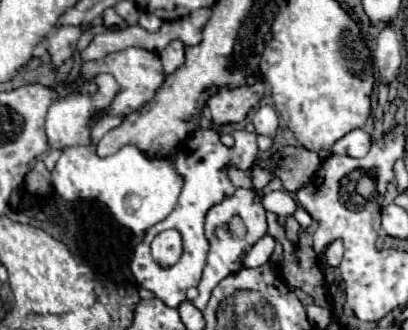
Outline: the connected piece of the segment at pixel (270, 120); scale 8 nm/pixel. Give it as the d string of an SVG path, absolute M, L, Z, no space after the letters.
M261 106L255 116L253 116L253 124L257 134L265 134L265 136L275 136L277 126L279 126L279 118L273 106Z

